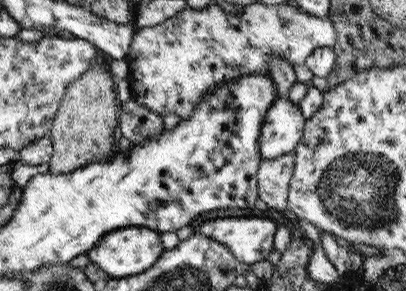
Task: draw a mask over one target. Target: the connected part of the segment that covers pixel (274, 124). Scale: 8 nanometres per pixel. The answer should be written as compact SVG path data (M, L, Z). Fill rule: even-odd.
M278 98L264 116L259 137L262 159L293 152L303 136L305 119L298 104Z

